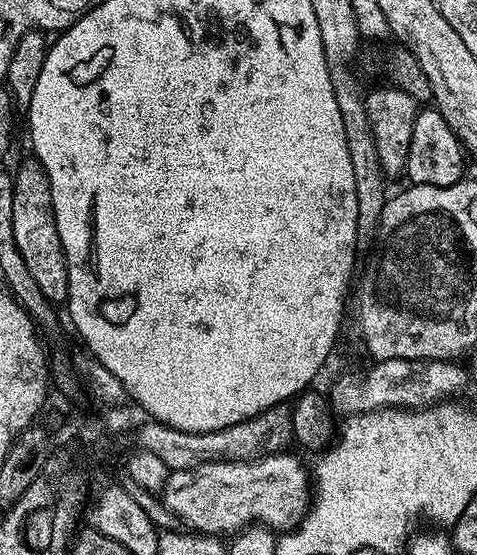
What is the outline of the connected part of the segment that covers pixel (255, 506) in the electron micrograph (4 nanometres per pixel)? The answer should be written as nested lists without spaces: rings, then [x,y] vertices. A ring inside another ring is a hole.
[[[282,452],[256,462],[216,462],[194,470],[172,471],[163,487],[164,504],[189,525],[190,531],[210,536],[229,536],[257,523],[274,532],[292,530],[304,520],[311,505],[310,471],[308,474],[292,454]]]

